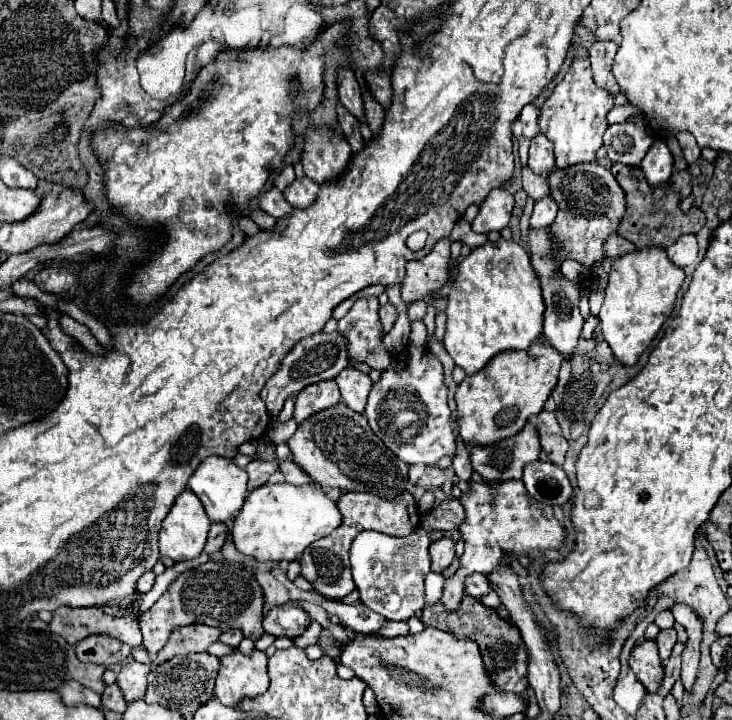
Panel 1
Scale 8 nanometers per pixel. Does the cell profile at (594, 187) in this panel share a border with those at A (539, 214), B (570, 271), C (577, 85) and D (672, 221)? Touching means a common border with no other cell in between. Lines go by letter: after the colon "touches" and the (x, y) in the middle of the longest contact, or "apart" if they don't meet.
A: touches (557, 209)
B: touches (576, 261)
C: touches (575, 163)
D: touches (625, 197)

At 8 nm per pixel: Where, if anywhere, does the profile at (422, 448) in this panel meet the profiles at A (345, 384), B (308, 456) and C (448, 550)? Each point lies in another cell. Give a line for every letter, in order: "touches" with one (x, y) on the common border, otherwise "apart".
A: touches (368, 398)
B: touches (383, 441)
C: apart

